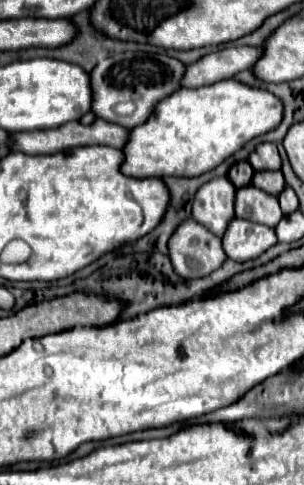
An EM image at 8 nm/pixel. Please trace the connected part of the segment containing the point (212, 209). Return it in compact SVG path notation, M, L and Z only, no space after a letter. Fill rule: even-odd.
M226 177L212 179L194 197L192 217L216 237L224 237L230 221L236 217L234 197L236 187Z

